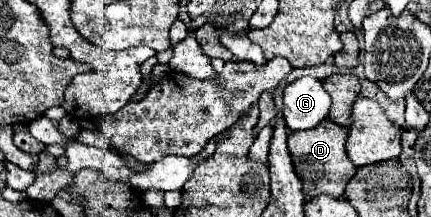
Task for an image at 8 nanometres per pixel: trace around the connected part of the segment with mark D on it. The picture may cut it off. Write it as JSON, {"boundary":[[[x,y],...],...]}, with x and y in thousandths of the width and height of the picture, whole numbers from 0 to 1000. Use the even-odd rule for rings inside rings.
{"boundary":[[[752,548],[738,567],[738,585],[710,594],[710,604],[682,604],[668,622],[668,696],[677,714],[682,788],[691,825],[701,834],[701,880],[710,917],[724,917],[733,899],[770,899],[794,908],[803,843],[826,797],[826,770],[807,742],[798,668],[803,668],[803,594],[770,567],[766,548]]]}

